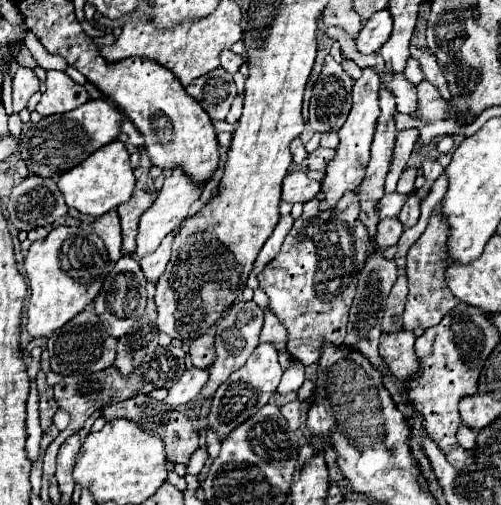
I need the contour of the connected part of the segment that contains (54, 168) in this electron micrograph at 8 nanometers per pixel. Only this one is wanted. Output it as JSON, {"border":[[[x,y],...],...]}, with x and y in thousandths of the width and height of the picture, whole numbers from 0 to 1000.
{"border":[[[178,198],[166,210],[130,222],[130,226],[106,226],[82,234],[74,246],[54,246],[42,261],[38,277],[38,309],[54,325],[58,341],[82,349],[118,356],[118,349],[158,321],[166,321],[186,297],[218,285],[234,273],[242,250],[242,222],[230,206],[210,198]]]}

